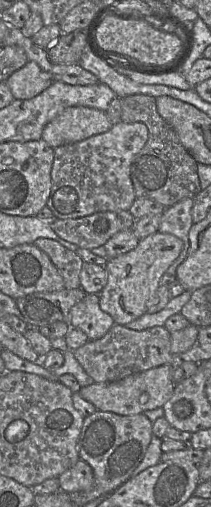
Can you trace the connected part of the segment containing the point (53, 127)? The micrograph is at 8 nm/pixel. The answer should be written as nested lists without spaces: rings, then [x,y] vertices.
[[[85,106],[68,107],[44,127],[41,138],[56,148],[104,133],[112,126],[102,110]]]

